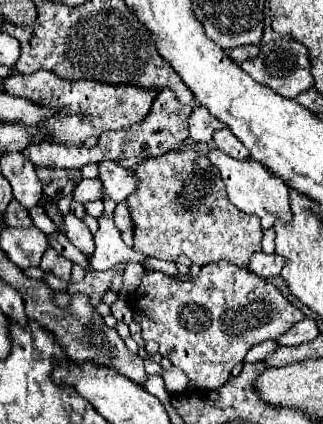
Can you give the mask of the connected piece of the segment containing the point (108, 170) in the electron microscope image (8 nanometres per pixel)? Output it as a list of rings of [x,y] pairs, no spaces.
[[[112,161],[98,163],[98,179],[102,181],[102,201],[112,199],[114,203],[122,203],[138,185],[128,169]]]

